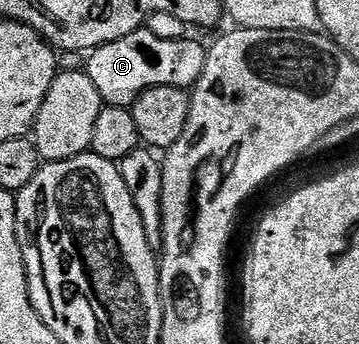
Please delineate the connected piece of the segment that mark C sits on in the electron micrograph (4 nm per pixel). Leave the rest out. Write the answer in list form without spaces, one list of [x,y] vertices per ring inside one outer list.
[[[146,28],[135,30],[122,40],[98,47],[87,55],[86,73],[94,80],[98,96],[102,96],[105,106],[131,107],[133,102],[150,88],[173,86],[188,90],[196,85],[202,76],[208,55],[205,43],[195,42],[195,37],[178,40],[161,40]]]

